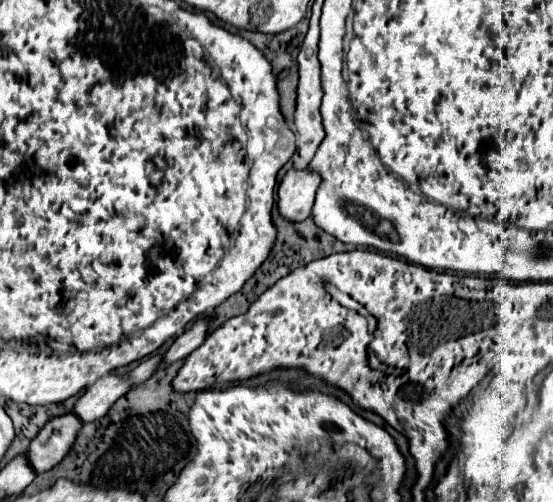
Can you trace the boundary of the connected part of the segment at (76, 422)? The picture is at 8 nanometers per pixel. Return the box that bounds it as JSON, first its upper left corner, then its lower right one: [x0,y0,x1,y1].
[27,412,81,474]

